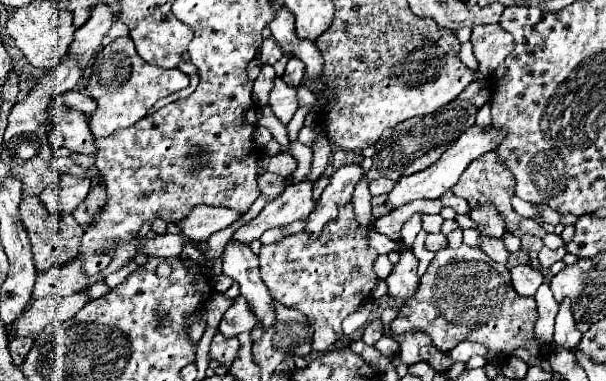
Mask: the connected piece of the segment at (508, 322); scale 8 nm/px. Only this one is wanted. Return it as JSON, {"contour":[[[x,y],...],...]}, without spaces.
{"contour":[[[462,244],[456,250],[442,248],[436,252],[420,278],[414,298],[404,302],[390,328],[394,334],[424,330],[442,352],[450,352],[462,340],[480,342],[490,350],[490,358],[496,358],[508,356],[514,348],[526,348],[530,354],[540,354],[540,344],[532,334],[534,322],[536,302],[534,298],[522,298],[510,286],[508,268],[488,258],[482,250]]]}

